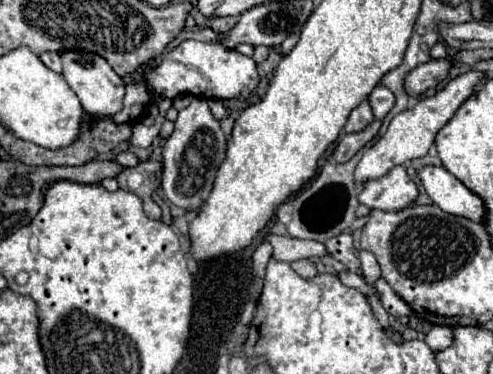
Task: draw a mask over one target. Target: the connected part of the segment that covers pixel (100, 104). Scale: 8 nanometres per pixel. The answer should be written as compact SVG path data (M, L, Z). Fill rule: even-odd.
M66 50L60 52L62 58L62 76L68 82L68 86L76 92L86 112L94 116L108 116L122 110L122 98L124 98L124 82L122 78L110 68L110 64L94 54L94 52L82 52L82 50Z

